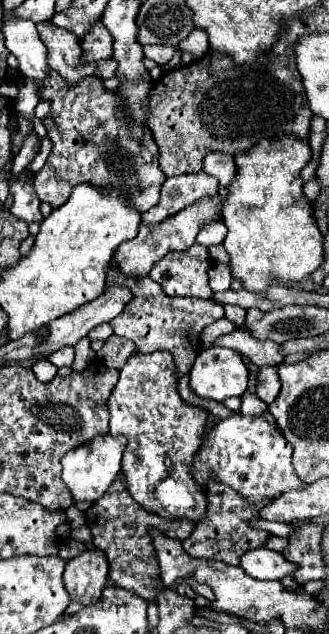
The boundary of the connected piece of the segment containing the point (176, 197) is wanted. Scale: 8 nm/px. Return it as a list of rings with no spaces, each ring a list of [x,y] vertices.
[[[206,173],[168,177],[162,185],[158,205],[142,215],[142,225],[158,225],[166,217],[172,217],[174,213],[190,207],[194,201],[216,195],[218,195],[218,181]]]

